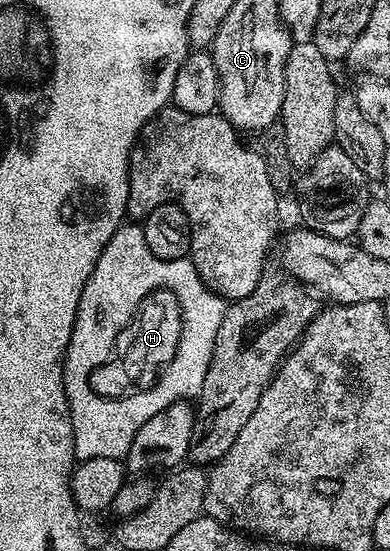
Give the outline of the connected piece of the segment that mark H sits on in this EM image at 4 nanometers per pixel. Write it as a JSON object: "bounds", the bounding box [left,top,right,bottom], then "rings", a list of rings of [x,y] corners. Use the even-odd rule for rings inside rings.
{"bounds":[89,288,181,399],"rings":[[[165,288],[150,291],[141,299],[132,321],[120,331],[108,362],[89,374],[89,387],[97,396],[117,399],[133,388],[144,389],[152,386],[160,371],[173,359],[180,336],[181,306],[173,291]]]}

